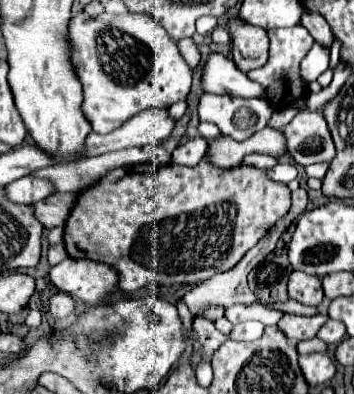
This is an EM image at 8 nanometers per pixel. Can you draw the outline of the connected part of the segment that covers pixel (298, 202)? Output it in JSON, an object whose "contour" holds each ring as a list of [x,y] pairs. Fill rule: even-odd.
{"contour":[[[299,188],[299,190],[295,190],[293,192],[293,206],[291,206],[291,210],[283,216],[283,218],[279,218],[277,222],[275,222],[275,226],[267,232],[267,236],[257,244],[257,246],[253,246],[241,260],[239,260],[239,264],[235,266],[235,268],[231,268],[231,270],[227,270],[227,272],[221,272],[221,274],[215,274],[213,278],[209,278],[209,280],[205,280],[203,284],[199,284],[199,286],[195,286],[193,290],[189,290],[183,298],[185,298],[185,302],[187,302],[187,306],[189,306],[189,310],[195,314],[197,310],[201,310],[203,306],[223,306],[223,308],[229,308],[229,306],[233,306],[233,304],[244,303],[250,304],[257,299],[257,291],[250,290],[247,284],[247,274],[249,274],[249,268],[255,268],[257,266],[257,262],[261,260],[261,258],[265,258],[267,254],[271,254],[273,250],[275,250],[275,244],[277,244],[277,240],[281,238],[281,234],[291,226],[291,222],[299,216],[299,214],[303,214],[305,212],[305,208],[307,208],[307,192],[303,190],[303,188]]]}

